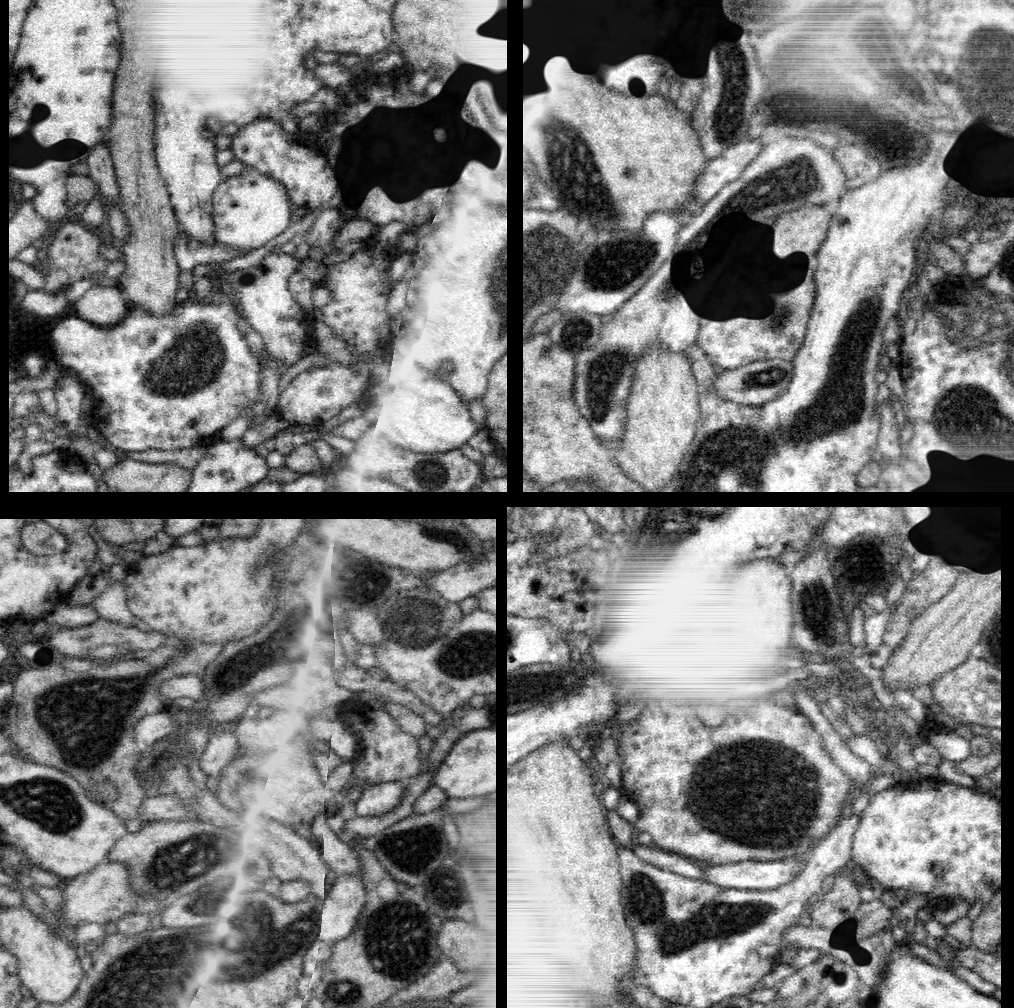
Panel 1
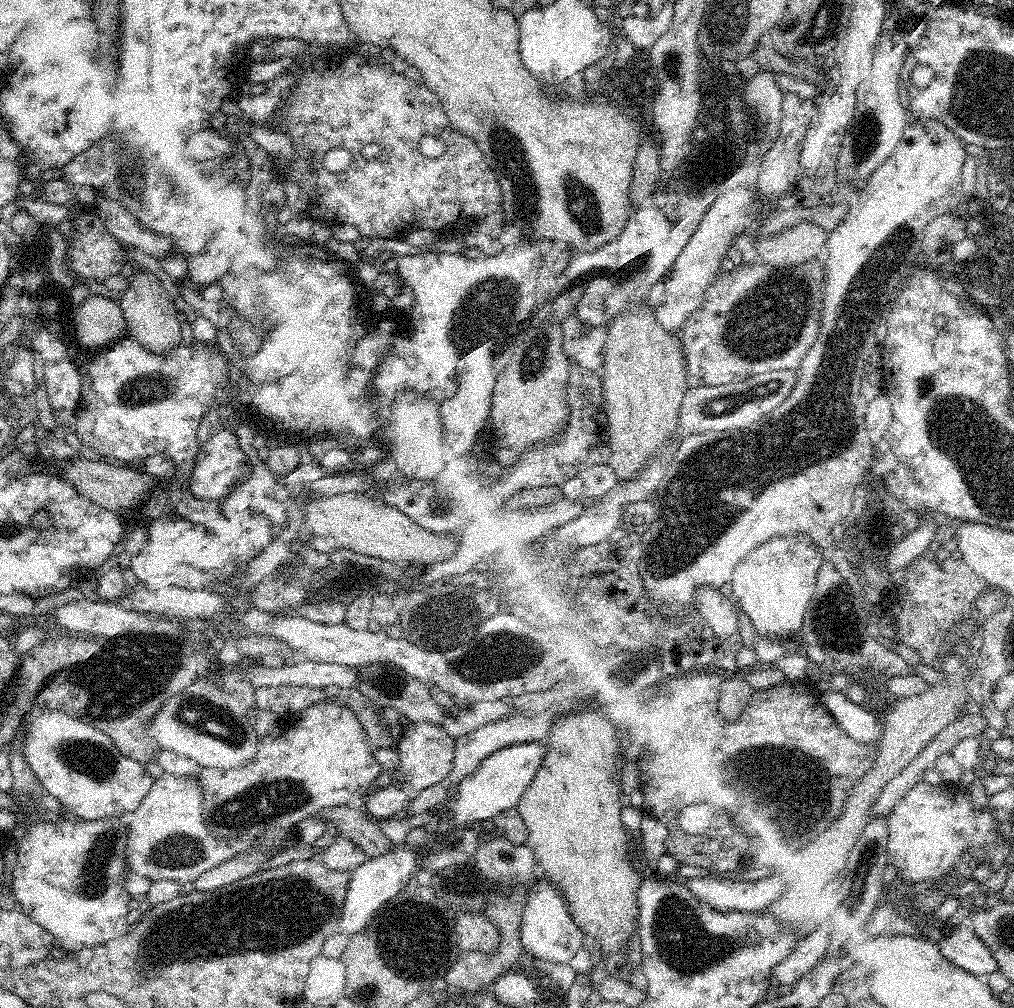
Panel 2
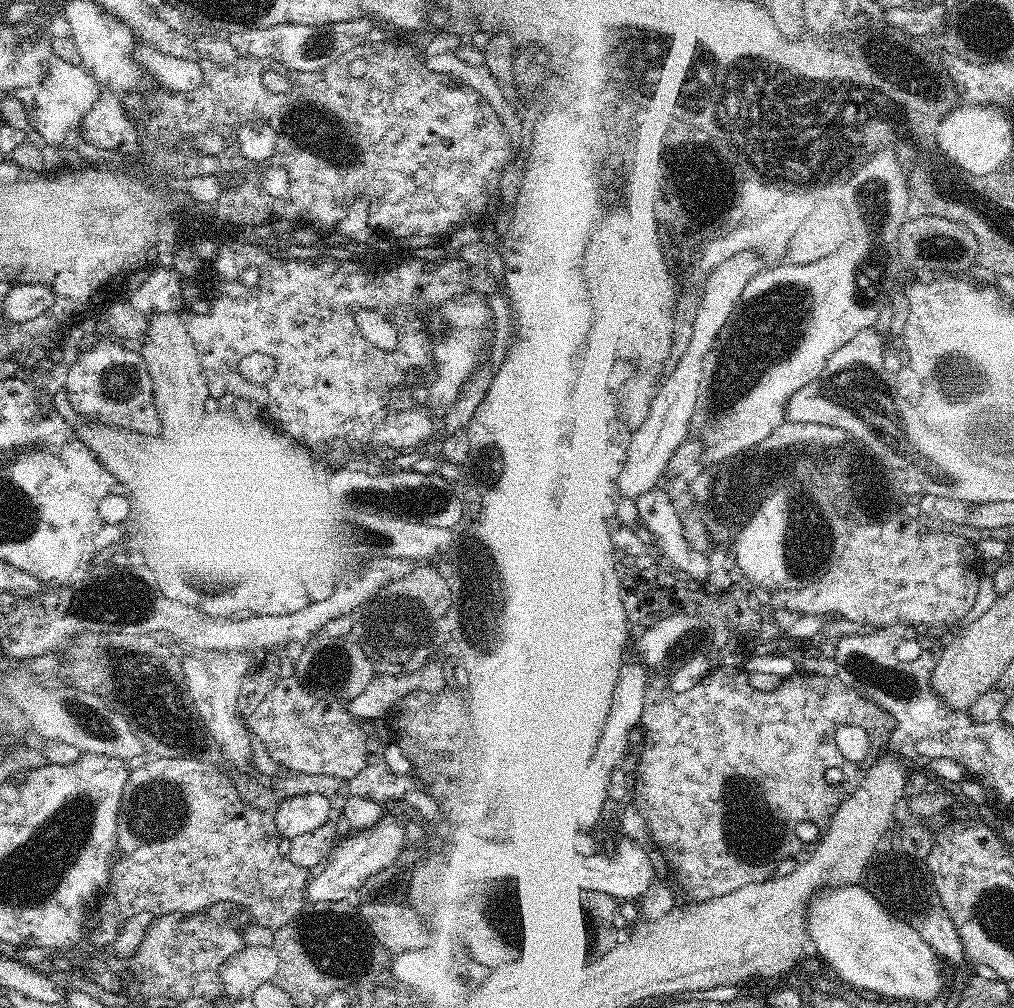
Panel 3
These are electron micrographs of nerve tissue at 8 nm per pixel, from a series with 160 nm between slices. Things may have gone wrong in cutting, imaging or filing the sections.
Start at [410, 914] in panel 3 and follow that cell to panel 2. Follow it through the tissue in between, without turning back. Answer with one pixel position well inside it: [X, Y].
[476, 934]

